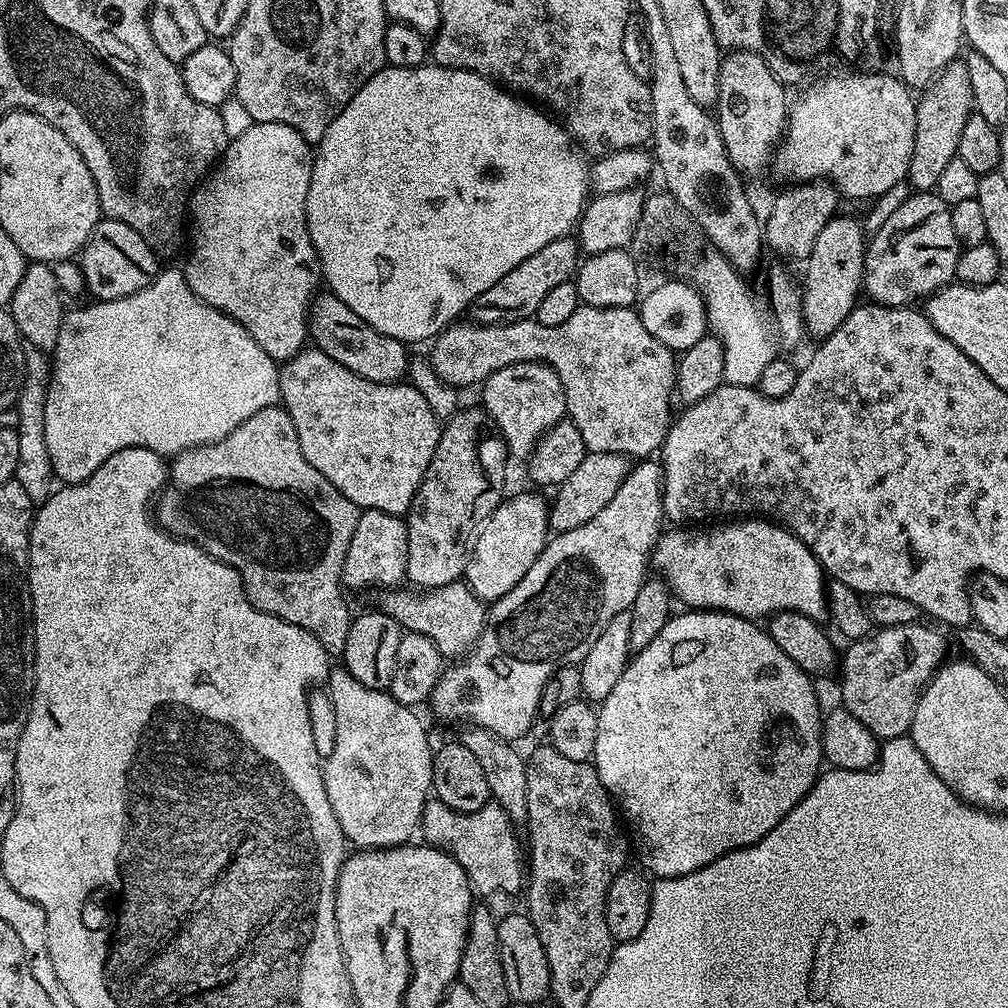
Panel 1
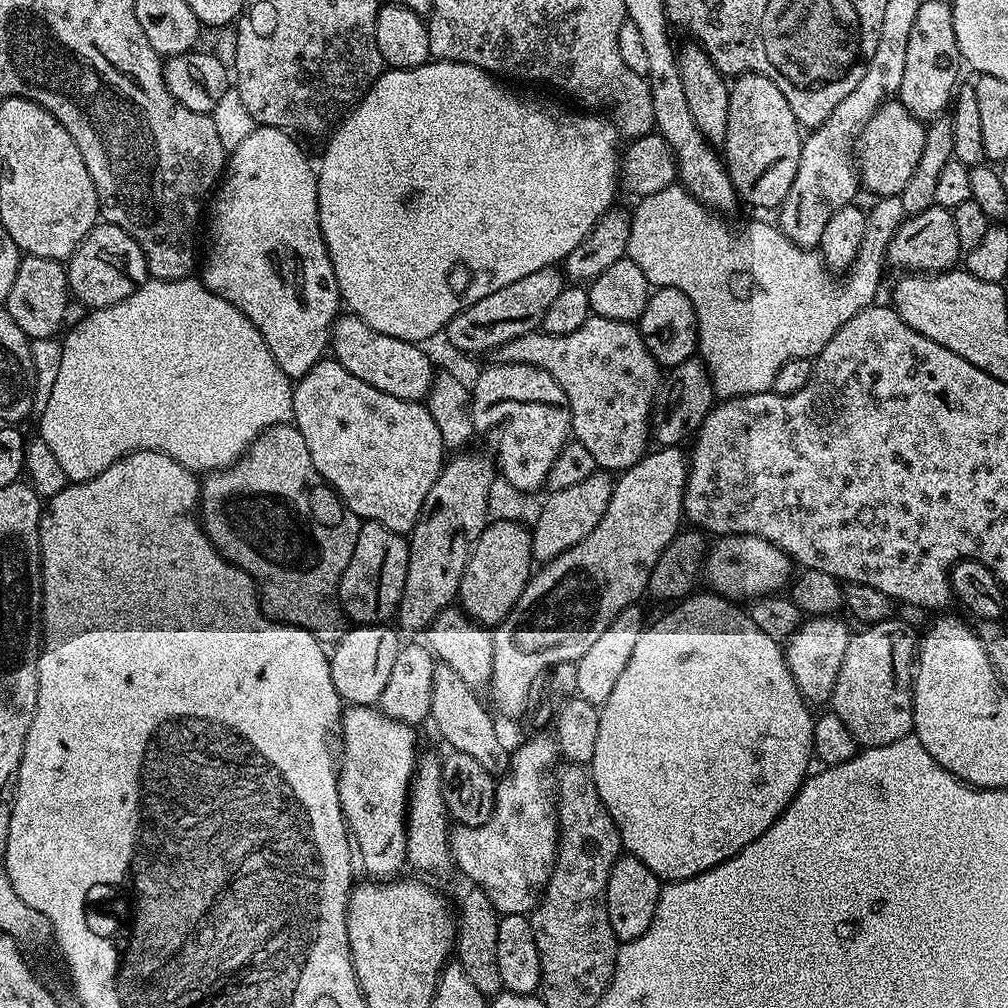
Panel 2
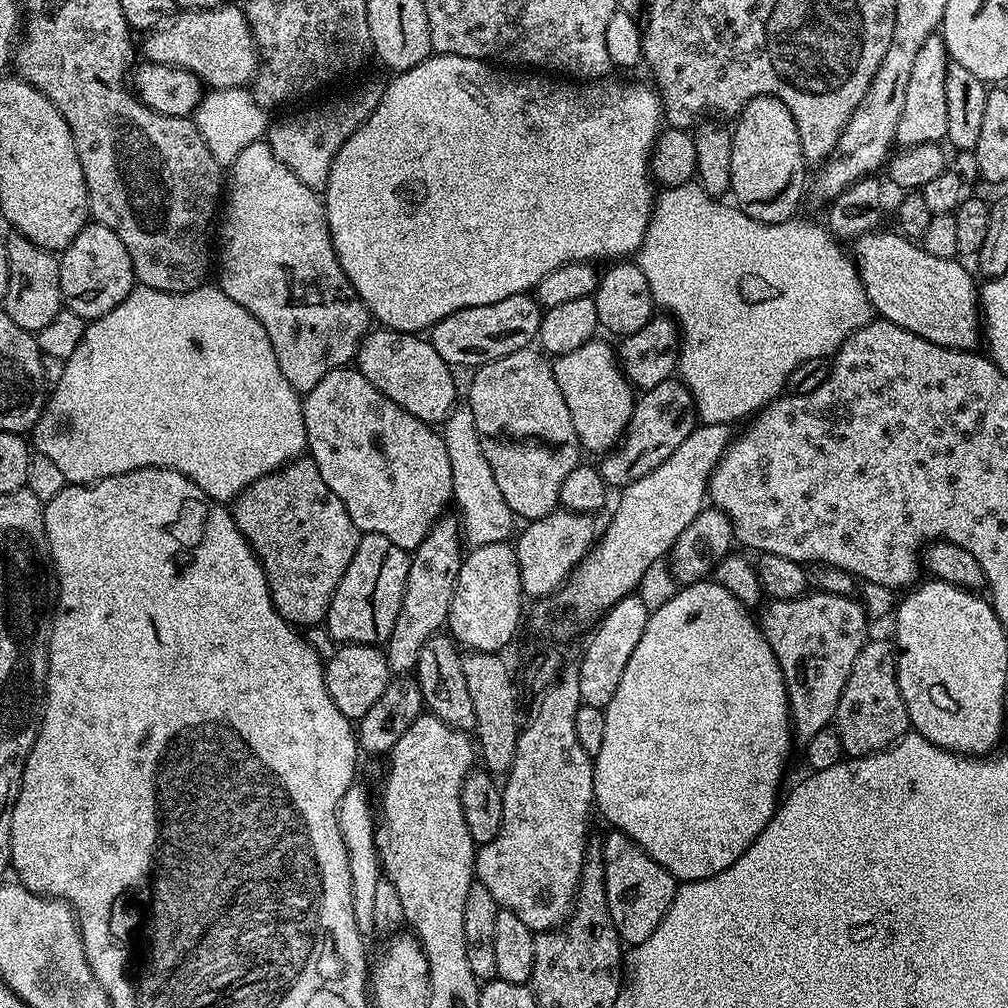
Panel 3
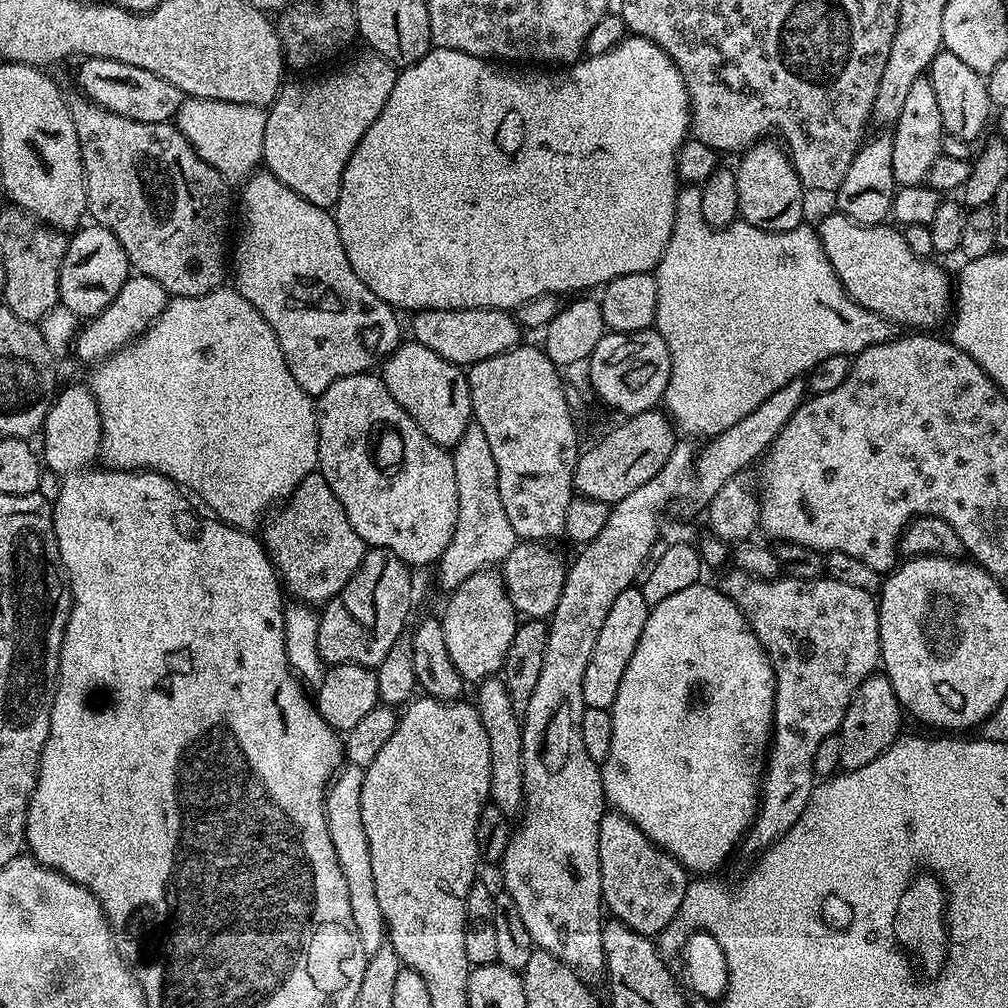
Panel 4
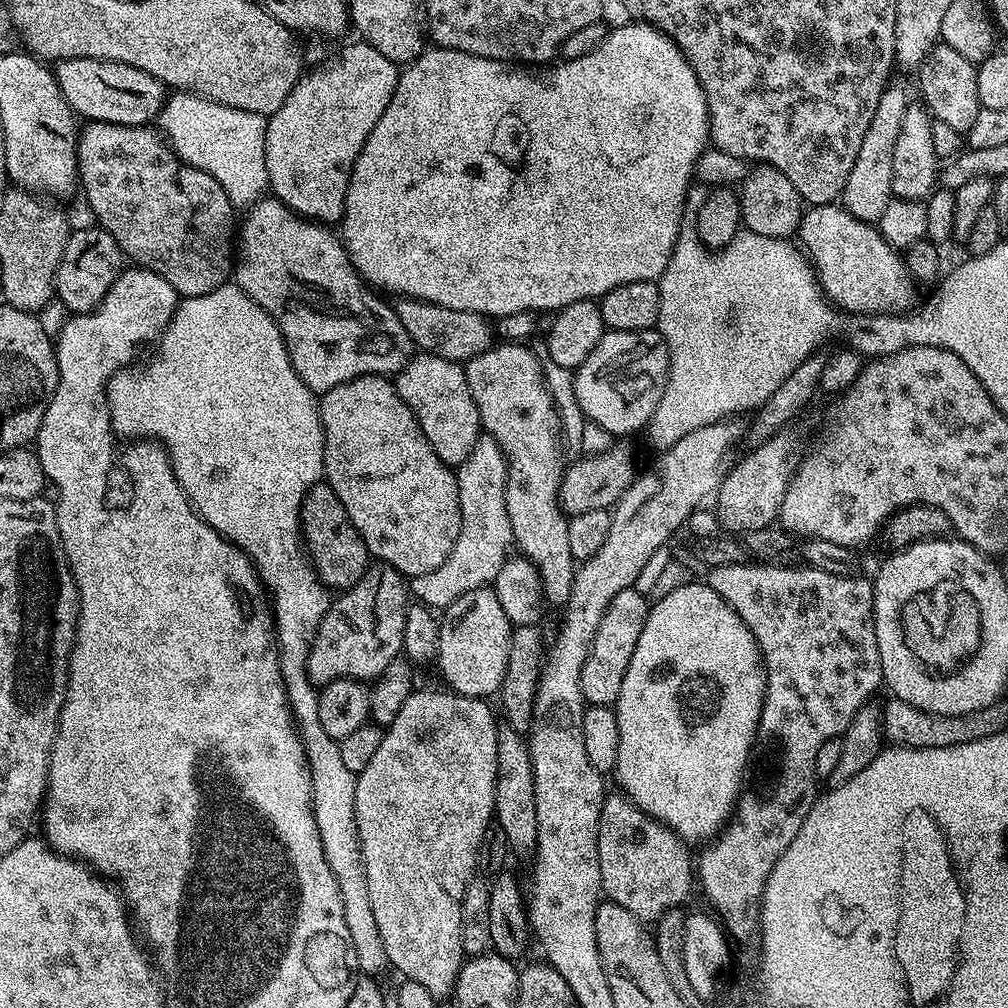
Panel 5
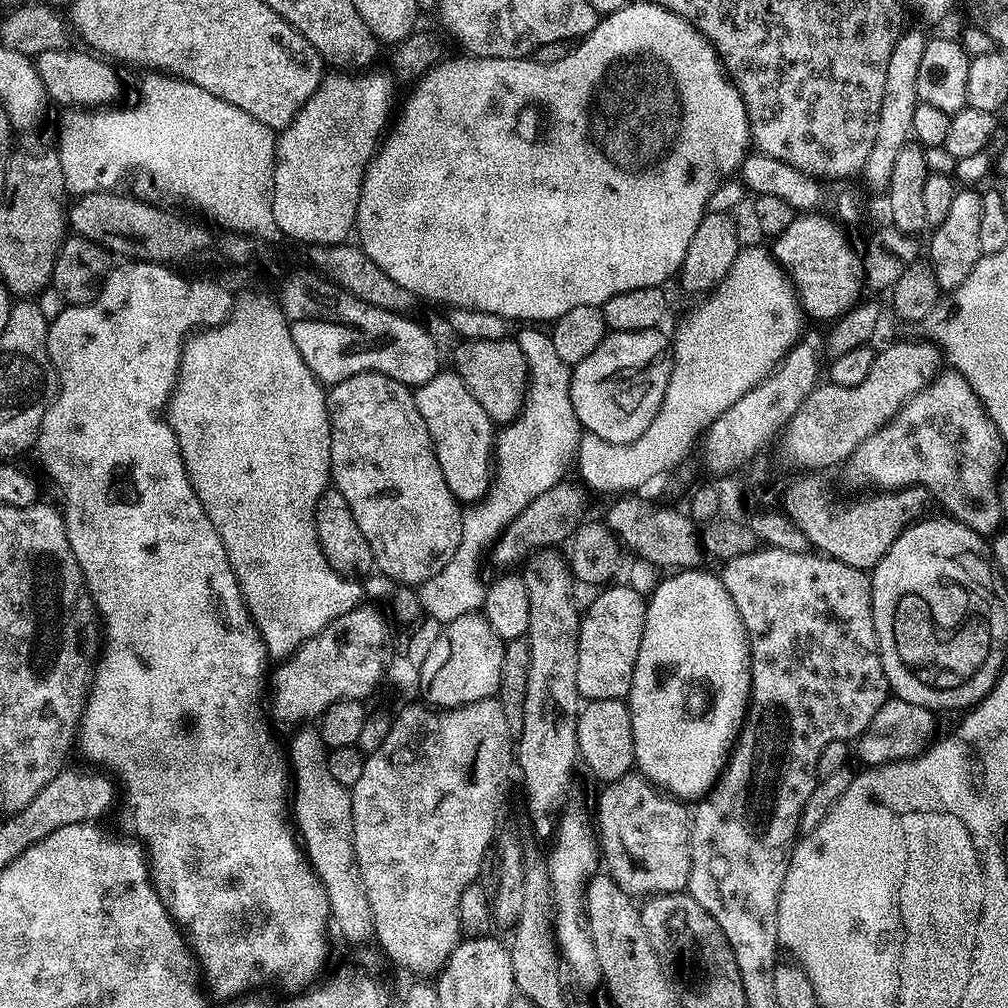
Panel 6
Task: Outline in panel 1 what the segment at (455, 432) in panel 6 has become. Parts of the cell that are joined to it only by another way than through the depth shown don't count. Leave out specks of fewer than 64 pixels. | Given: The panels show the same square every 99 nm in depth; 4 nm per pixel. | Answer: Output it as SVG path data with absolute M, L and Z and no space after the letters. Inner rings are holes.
M320 294L313 299L308 314L308 334L311 343L334 358L334 362L342 362L346 370L354 370L354 374L370 382L394 384L403 381L408 375L410 352L405 344L362 322L362 318L358 318L358 314L354 314L354 310L350 310L350 306L346 306L346 302L337 296Z

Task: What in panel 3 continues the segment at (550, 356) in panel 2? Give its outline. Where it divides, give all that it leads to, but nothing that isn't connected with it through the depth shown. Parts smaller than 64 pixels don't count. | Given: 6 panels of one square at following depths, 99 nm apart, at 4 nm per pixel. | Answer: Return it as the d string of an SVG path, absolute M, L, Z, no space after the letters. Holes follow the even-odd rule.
M601 338L587 340L578 350L562 354L551 361L552 373L566 398L566 410L574 422L574 434L585 453L608 454L624 439L637 397L618 363L618 352ZM633 392L633 396L632 396Z

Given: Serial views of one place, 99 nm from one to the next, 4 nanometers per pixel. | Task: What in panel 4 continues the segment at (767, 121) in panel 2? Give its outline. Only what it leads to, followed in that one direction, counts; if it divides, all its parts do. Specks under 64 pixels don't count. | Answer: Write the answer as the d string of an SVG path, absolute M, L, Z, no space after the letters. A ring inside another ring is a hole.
M761 142L753 144L739 157L740 165L735 165L736 181L738 182L738 206L740 207L738 216L743 223L758 226L763 232L785 232L801 227L804 220L804 195L806 189L800 183L798 174L794 170L788 153L779 143Z

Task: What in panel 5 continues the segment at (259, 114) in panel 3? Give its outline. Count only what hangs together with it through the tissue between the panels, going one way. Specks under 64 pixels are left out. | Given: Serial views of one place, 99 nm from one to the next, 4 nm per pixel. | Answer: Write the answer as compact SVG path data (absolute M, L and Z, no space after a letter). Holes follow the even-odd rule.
M177 91L165 99L164 109L158 117L159 124L159 131L181 161L187 167L210 174L210 178L226 190L230 202L237 209L247 209L256 204L269 191L266 170L268 121L265 117L222 106L193 92Z

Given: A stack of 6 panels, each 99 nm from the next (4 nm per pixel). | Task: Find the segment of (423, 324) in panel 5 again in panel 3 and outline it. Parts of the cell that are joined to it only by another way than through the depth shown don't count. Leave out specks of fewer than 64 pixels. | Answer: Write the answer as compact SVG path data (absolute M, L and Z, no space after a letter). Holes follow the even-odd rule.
M514 294L510 298L502 298L502 302L458 310L442 318L430 329L430 343L449 366L479 366L529 347L537 339L541 315L542 309L536 303L535 295Z

